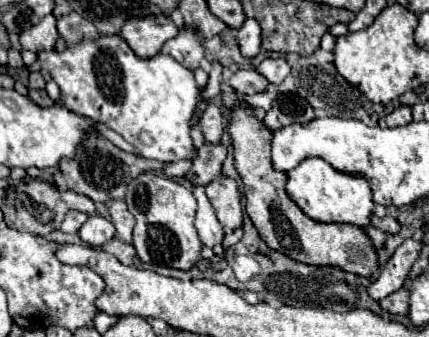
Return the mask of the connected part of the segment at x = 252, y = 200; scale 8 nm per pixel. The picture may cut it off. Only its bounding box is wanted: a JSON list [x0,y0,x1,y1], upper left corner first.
[227,106,377,276]

